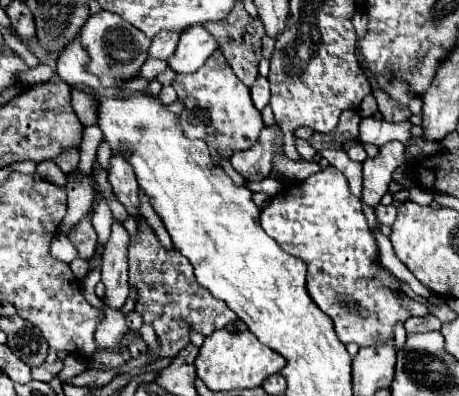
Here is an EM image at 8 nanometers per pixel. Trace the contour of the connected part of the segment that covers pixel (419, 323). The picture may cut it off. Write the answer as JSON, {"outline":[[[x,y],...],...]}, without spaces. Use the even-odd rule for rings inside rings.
{"outline":[[[423,316],[423,318],[409,318],[405,322],[407,332],[429,332],[429,330],[441,330],[441,322],[435,316]]]}

